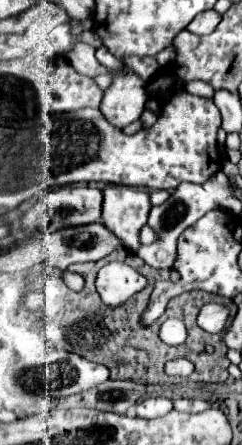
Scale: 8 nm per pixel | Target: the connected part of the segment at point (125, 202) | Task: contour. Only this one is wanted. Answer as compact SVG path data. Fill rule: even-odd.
M108 185L104 188L102 220L132 252L140 248L140 230L150 212L150 194L144 190Z

